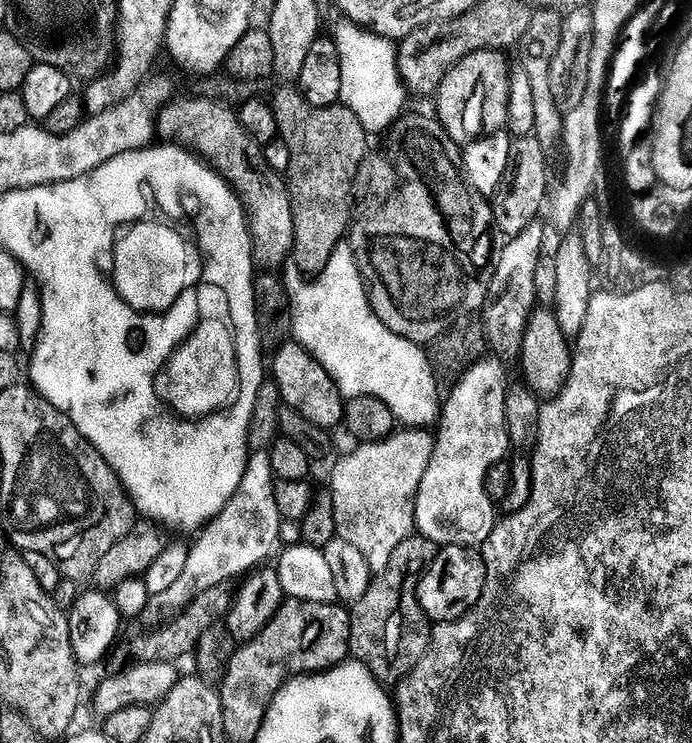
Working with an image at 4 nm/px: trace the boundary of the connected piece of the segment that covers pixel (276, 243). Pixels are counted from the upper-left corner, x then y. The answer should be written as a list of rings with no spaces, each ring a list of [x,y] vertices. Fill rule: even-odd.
[[[177,99],[161,111],[158,117],[159,135],[199,156],[232,187],[244,208],[244,215],[248,217],[255,267],[264,268],[260,270],[276,270],[272,268],[280,268],[284,263],[287,265],[292,248],[296,245],[296,235],[290,227],[292,207],[285,177],[273,174],[263,167],[255,168],[248,161],[252,156],[254,141],[248,136],[231,107],[214,100],[193,99]]]

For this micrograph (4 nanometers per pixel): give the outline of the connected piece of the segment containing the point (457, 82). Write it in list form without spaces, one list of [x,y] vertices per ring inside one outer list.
[[[475,51],[456,63],[440,80],[434,96],[438,114],[447,134],[458,144],[468,143],[485,131],[490,99],[496,99],[496,106],[501,112],[508,108],[510,60],[506,57],[504,52]]]

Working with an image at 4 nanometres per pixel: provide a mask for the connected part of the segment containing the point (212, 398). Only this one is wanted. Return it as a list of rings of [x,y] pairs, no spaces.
[[[210,320],[202,326],[196,340],[188,348],[182,348],[186,350],[186,368],[172,370],[172,390],[170,390],[172,394],[170,396],[176,408],[188,414],[212,410],[214,406],[222,404],[228,398],[234,384],[242,390],[242,396],[244,396],[244,372],[240,366],[240,350],[238,350],[238,326],[240,326],[238,322],[246,322],[246,320]]]

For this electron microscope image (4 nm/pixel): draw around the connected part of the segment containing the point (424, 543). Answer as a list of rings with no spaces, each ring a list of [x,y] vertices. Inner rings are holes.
[[[404,538],[395,545],[392,557],[388,565],[371,577],[367,588],[361,596],[351,605],[348,617],[350,618],[350,646],[349,653],[359,663],[371,665],[387,653],[390,642],[398,642],[402,633],[402,614],[400,603],[402,602],[403,588],[409,583],[412,571],[429,559],[434,545],[432,541],[423,538]],[[421,563],[421,564],[420,564]],[[420,564],[420,565],[419,565]]]

